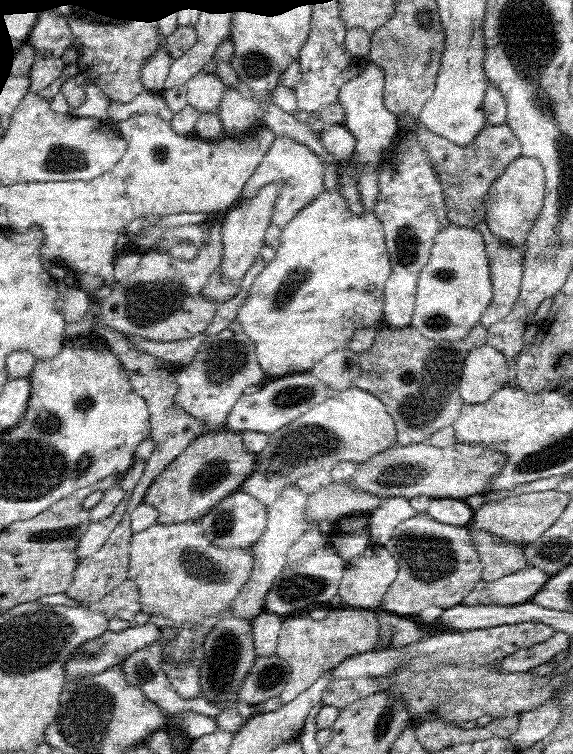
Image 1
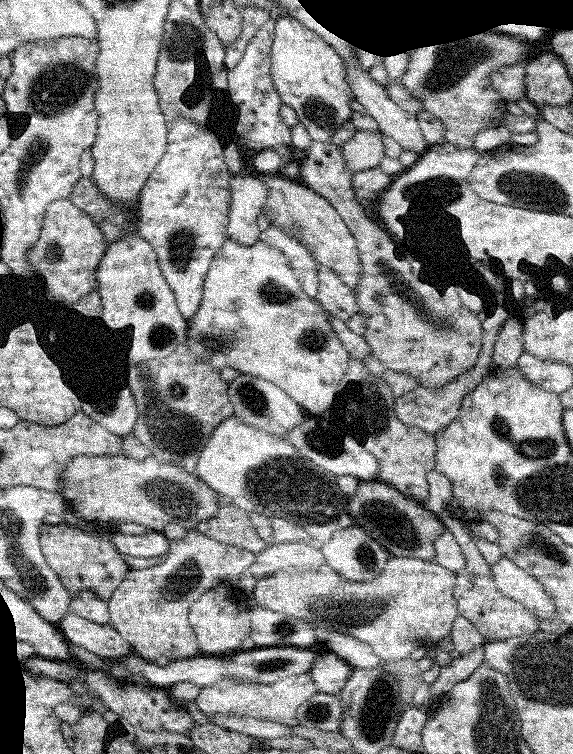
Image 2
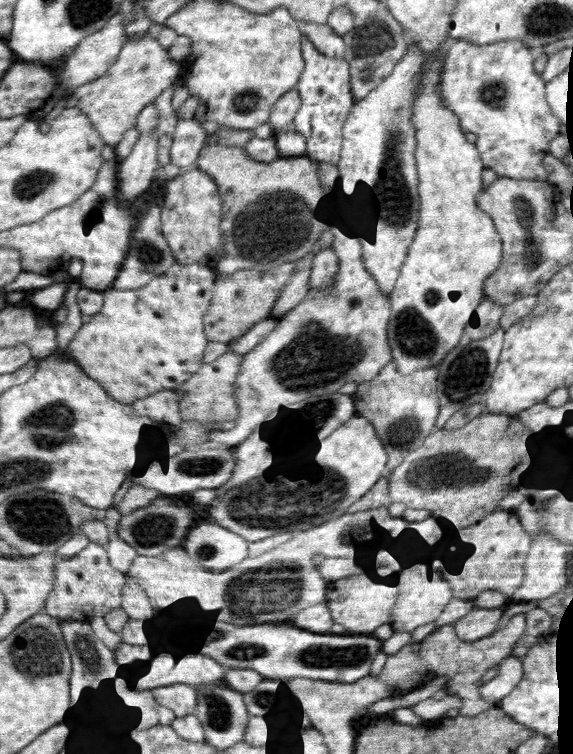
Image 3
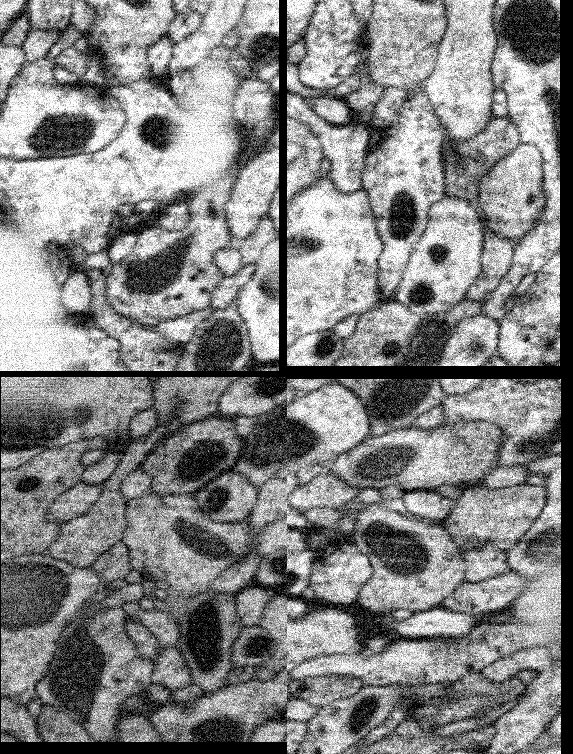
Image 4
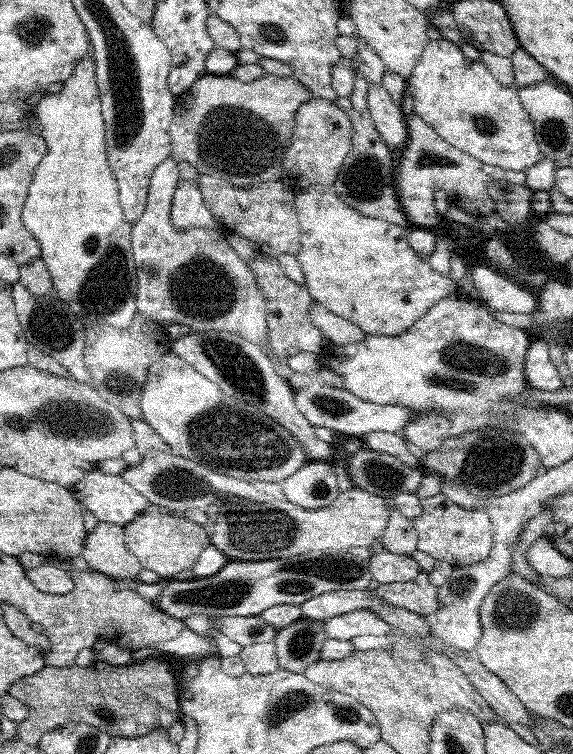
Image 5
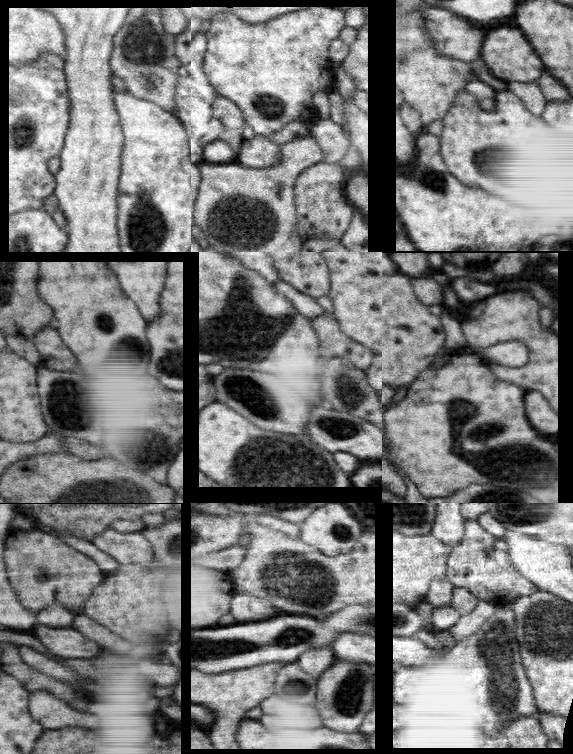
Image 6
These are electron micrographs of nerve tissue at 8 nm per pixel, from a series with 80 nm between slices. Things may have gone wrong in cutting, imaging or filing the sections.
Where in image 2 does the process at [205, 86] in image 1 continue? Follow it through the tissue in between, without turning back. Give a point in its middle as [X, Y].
[365, 152]

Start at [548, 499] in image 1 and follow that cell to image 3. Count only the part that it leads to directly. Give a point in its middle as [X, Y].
[490, 556]

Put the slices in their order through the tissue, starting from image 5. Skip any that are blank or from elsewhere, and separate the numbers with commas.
5, 3, 6, 2, 4, 1

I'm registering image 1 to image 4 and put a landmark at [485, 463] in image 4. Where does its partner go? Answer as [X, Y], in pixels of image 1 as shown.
[503, 476]

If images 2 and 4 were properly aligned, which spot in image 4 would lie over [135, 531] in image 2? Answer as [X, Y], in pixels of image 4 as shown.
[437, 492]

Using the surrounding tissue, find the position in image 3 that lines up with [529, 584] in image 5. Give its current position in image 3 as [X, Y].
[18, 628]

